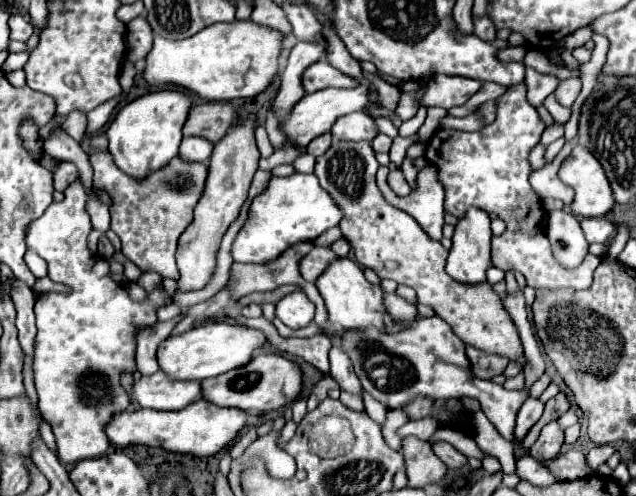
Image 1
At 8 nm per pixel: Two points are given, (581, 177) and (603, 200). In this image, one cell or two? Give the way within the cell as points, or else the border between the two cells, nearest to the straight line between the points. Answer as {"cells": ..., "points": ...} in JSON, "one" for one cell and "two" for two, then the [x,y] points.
{"cells":"one","points":[[602,200]]}

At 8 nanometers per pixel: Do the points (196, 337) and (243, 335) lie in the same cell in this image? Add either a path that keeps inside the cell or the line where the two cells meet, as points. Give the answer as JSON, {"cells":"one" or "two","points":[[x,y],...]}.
{"cells":"one","points":[[197,336]]}

